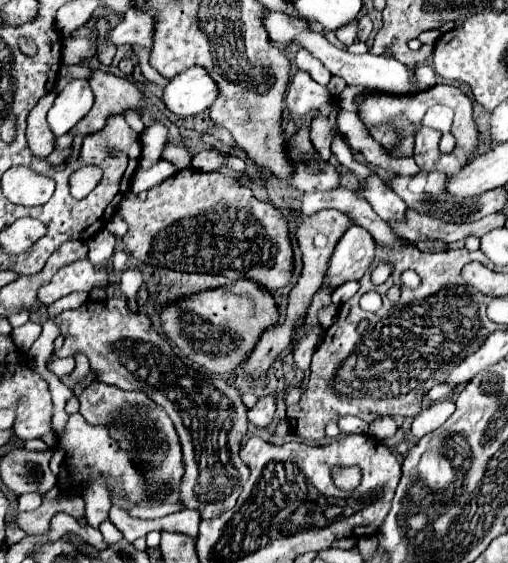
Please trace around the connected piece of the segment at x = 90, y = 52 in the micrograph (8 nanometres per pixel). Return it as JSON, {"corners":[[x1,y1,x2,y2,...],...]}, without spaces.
{"corners":[[67,37,63,41,63,51,61,51,61,65,69,67,69,65,83,65,85,61,93,59,99,51,97,39,89,39,89,37]]}

